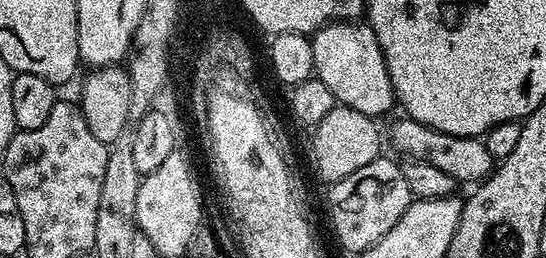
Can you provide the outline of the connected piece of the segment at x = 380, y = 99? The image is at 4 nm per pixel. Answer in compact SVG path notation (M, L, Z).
M334 21L320 27L311 36L313 75L327 89L331 89L338 104L359 109L359 113L382 117L395 107L395 96L391 77L387 73L387 61L383 49L375 37L373 28L362 27L353 21Z

